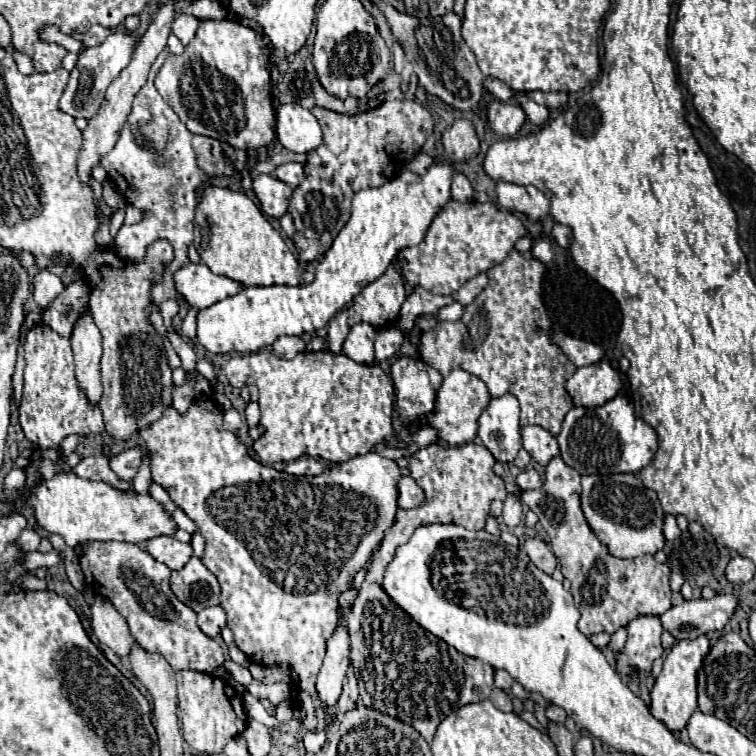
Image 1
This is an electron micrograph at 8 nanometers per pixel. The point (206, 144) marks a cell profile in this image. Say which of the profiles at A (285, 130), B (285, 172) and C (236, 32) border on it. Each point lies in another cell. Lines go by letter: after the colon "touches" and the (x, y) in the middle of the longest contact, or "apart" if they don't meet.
A: apart
B: apart
C: touches (221, 141)

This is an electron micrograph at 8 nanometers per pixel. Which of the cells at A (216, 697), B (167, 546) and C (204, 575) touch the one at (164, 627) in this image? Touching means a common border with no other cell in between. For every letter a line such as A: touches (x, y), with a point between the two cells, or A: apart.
A: touches (194, 670)
B: touches (154, 558)
C: touches (176, 595)

